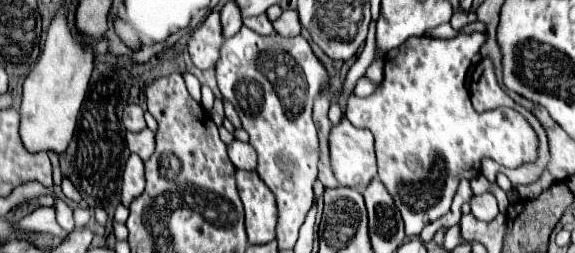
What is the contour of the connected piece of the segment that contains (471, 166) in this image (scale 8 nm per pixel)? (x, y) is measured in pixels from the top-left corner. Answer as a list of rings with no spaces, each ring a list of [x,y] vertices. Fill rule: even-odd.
[[[481,32],[459,34],[451,40],[437,40],[429,36],[405,40],[399,48],[387,52],[385,78],[379,88],[367,98],[351,96],[347,102],[347,118],[351,124],[369,128],[375,136],[377,178],[385,184],[387,192],[391,192],[391,198],[403,216],[407,236],[419,236],[429,222],[449,212],[459,180],[475,178],[483,156],[489,156],[507,168],[521,166],[537,156],[537,136],[519,112],[511,108],[497,108],[477,114],[471,106],[465,90],[465,74],[483,40],[485,34]]]

